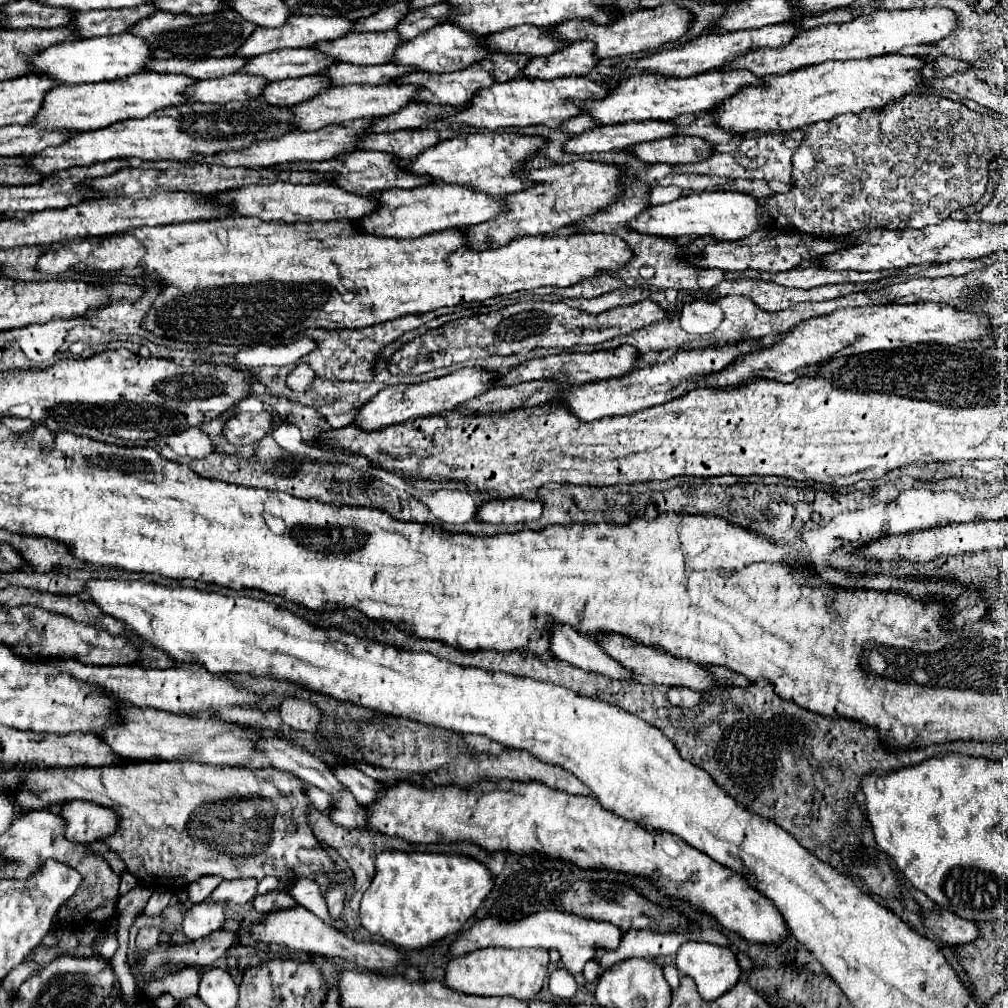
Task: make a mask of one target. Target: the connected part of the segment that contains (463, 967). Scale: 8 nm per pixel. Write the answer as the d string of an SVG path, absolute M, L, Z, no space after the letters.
M478 949L464 957L450 959L446 965L446 985L466 995L486 997L516 997L532 999L548 979L548 951L546 949Z

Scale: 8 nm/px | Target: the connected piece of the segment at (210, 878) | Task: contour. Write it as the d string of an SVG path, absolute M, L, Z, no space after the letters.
M206 875L206 877L198 879L198 881L194 881L194 883L188 887L188 889L190 889L188 901L190 901L190 903L206 901L206 899L210 897L210 893L212 893L222 881L224 881L224 879L218 877L218 875Z

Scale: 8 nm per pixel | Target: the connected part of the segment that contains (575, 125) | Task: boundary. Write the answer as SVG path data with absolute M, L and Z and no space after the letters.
M576 115L576 117L570 117L566 123L558 125L560 131L568 133L568 135L576 135L576 133L584 133L586 129L594 129L598 127L596 121L590 121L590 117L582 117L582 115Z

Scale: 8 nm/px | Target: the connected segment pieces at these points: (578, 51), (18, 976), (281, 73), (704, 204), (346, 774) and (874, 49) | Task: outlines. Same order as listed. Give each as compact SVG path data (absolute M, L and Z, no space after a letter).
M590 41L568 43L548 57L536 57L526 63L522 69L524 77L530 79L554 79L554 77L570 77L570 75L588 75L594 69L598 59L594 59L594 47Z
M22 963L22 965L18 965L18 969L12 969L4 979L2 979L2 987L8 991L8 993L14 993L16 989L18 989L18 985L22 983L22 981L26 981L26 977L30 977L30 973L36 973L38 971L38 967L40 965L36 965L36 963Z
M282 49L250 57L240 73L258 75L266 81L280 81L288 77L296 79L304 75L316 75L332 63L332 59L324 57L316 49Z
M704 191L704 193L690 193L676 201L648 207L638 217L626 223L628 229L642 233L642 235L654 235L654 237L712 237L716 241L734 241L748 237L754 233L762 221L760 217L766 215L764 209L756 211L758 201L750 195L738 193L738 191Z
M338 765L332 769L332 773L338 777L338 781L356 797L358 803L366 805L366 803L372 803L378 793L382 791L382 785L374 779L370 779L368 775L364 775L362 771L358 771L356 767L352 765Z
M942 7L930 9L912 9L912 11L886 11L876 9L866 15L860 15L848 23L836 25L820 25L798 33L788 45L782 47L762 47L750 51L746 55L736 57L724 69L746 69L756 77L764 77L770 73L790 73L802 67L818 65L828 59L866 59L874 55L888 55L898 53L908 45L922 45L922 43L936 43L942 37L948 37L956 25L954 11Z

